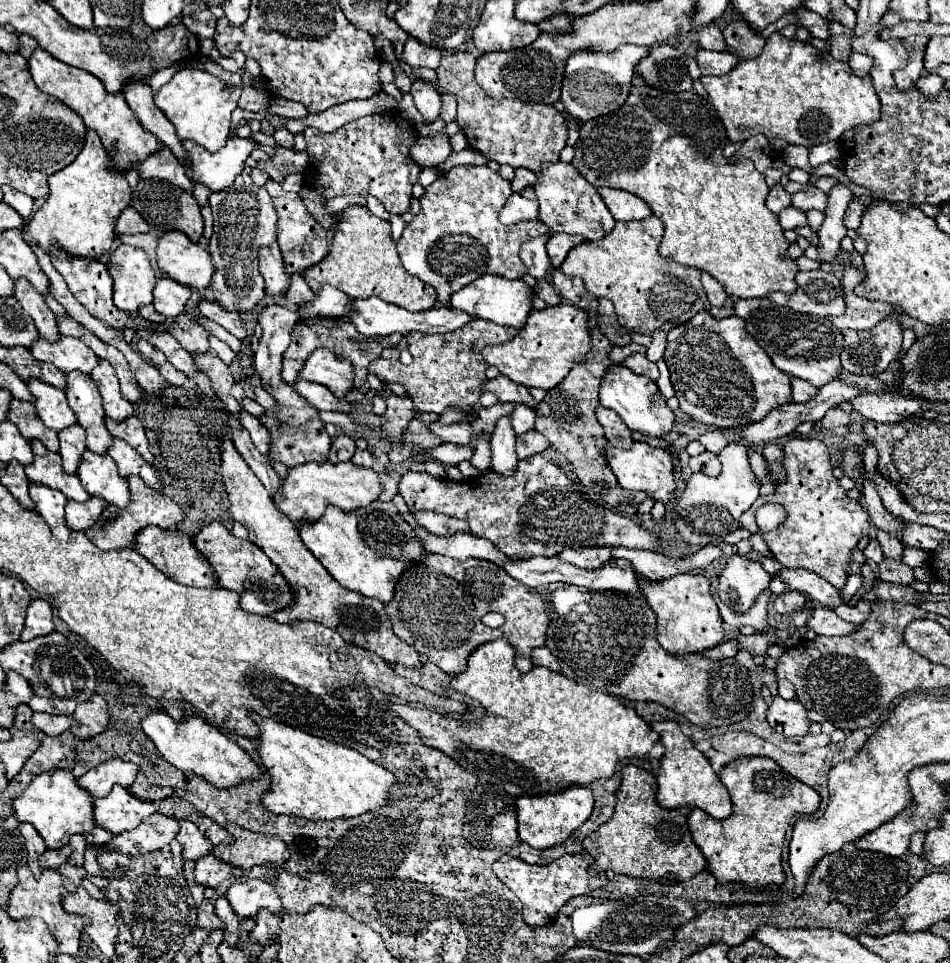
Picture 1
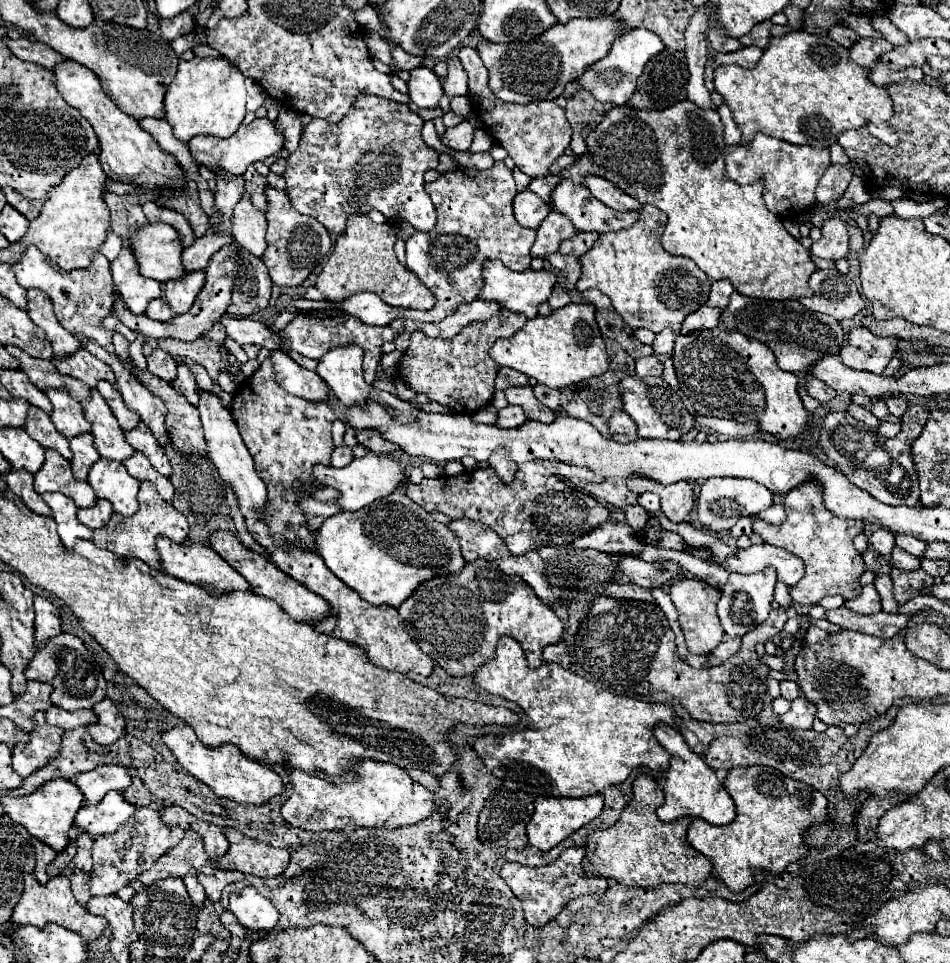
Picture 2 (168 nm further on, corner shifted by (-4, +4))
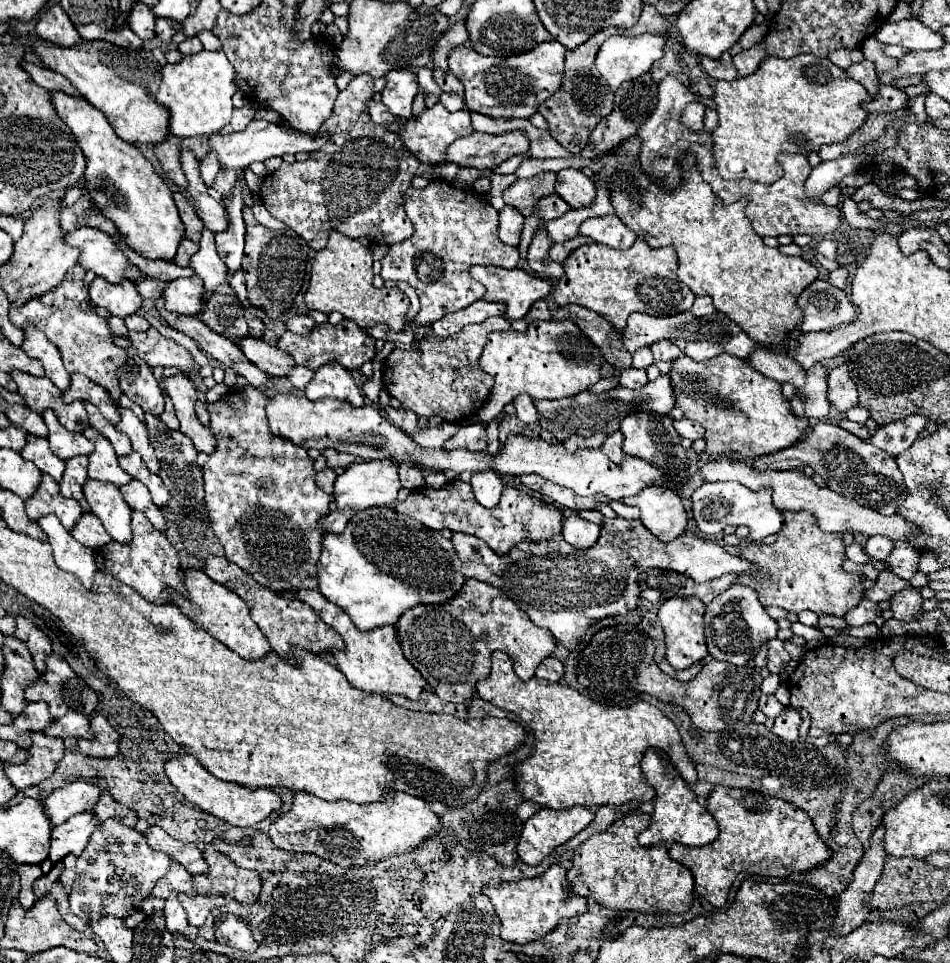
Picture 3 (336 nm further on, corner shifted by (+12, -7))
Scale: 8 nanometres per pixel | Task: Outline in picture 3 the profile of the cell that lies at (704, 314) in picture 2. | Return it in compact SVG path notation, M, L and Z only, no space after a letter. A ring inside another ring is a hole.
M666 339L654 343L652 353L654 353L654 361L674 361L682 355L682 351L672 341L666 341Z

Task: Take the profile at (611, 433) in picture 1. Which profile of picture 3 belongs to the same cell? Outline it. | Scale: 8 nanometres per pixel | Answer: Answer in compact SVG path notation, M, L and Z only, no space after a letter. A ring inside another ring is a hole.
M616 431L616 433L612 433L612 435L604 441L604 445L600 447L600 451L602 451L612 463L622 463L622 457L624 457L624 453L622 453L622 441L624 441L624 435L622 435L620 431Z

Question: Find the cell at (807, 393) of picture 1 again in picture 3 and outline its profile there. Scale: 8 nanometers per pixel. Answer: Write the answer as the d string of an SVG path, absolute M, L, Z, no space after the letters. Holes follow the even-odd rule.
M814 365L806 371L804 387L798 387L794 397L790 399L792 411L798 417L808 419L824 419L830 411L828 401L828 369L822 365Z

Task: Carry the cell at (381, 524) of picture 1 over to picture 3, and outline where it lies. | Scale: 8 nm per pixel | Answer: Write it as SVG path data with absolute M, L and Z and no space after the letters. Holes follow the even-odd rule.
M380 507L358 511L344 533L326 533L322 545L318 589L342 607L360 631L396 625L400 615L416 605L442 605L464 585L460 559L450 539L412 517L396 517Z

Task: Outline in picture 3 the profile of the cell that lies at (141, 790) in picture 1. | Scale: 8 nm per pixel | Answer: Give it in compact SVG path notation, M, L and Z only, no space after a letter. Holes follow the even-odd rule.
M102 791L96 807L92 809L92 815L98 819L98 821L106 821L106 819L118 819L120 823L124 823L126 827L134 827L138 817L134 811L130 811L128 807L116 803L106 791Z

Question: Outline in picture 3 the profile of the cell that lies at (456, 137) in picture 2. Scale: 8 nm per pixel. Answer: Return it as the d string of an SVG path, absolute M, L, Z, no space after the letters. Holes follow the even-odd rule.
M508 131L502 135L472 133L468 137L456 139L448 147L448 161L460 167L494 169L512 155L528 153L530 141L524 131Z

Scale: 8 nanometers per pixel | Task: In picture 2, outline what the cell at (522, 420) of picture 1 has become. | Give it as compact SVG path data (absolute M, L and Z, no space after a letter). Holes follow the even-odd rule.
M506 406L504 410L498 412L498 426L500 428L518 428L526 420L528 418L524 416L524 410L518 406Z

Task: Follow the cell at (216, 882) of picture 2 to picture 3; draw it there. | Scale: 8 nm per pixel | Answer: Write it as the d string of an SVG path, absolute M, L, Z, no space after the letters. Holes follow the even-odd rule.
M178 895L178 901L182 903L182 907L188 913L188 923L194 927L202 927L208 913L214 907L222 907L224 905L224 897L216 895L216 897L206 897L206 895L196 895L196 897L188 897L188 895Z

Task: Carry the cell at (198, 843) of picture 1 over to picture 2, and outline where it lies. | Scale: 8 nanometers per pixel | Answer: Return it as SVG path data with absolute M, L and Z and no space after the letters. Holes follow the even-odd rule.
M186 832L180 844L176 844L168 856L156 860L156 864L138 879L142 884L152 884L164 876L184 876L190 868L196 868L202 874L214 874L216 870L210 856L204 852L204 840L200 840L196 832Z

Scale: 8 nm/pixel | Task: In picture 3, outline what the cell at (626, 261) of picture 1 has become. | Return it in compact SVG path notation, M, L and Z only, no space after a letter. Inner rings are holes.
M636 239L636 243L626 249L626 251L618 251L606 245L598 245L598 243L590 243L590 245L582 245L576 251L572 251L572 255L566 259L564 267L564 277L558 279L558 285L554 289L554 299L558 305L582 305L586 309L596 311L598 315L602 315L604 319L608 319L616 329L624 329L626 319L630 313L640 311L646 315L654 315L654 317L664 317L664 315L676 315L682 311L688 311L694 303L694 293L676 277L676 269L678 269L678 259L676 259L676 251L674 247L664 247L664 249L652 249L648 247L642 239Z

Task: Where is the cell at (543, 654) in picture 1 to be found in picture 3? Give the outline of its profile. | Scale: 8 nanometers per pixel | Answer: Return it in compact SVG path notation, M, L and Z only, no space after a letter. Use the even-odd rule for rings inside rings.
M548 657L540 663L536 677L540 679L548 679L548 681L560 681L564 677L564 665L562 661L558 661L556 657Z

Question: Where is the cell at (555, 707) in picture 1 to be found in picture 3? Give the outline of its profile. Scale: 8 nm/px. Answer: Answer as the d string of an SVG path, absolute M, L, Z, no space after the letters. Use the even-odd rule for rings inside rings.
M504 651L492 653L492 673L476 685L480 699L516 713L536 735L532 755L514 767L516 785L524 799L550 809L574 805L624 805L630 801L652 801L655 790L642 775L640 761L646 749L658 749L672 761L680 777L694 787L696 769L680 739L676 725L646 701L630 707L608 707L590 697L546 679L522 681Z

